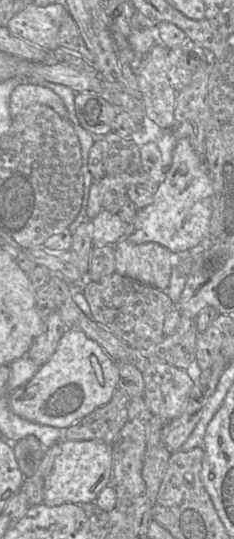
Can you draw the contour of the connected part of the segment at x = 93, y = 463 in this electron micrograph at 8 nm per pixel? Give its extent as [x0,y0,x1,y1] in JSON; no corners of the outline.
[43,439,112,507]

